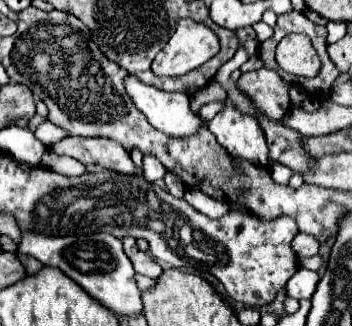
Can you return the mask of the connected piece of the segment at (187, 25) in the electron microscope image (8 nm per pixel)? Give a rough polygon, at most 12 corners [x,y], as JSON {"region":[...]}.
{"region":[[190,18],[153,60],[157,76],[200,68],[220,50],[218,36]]}

